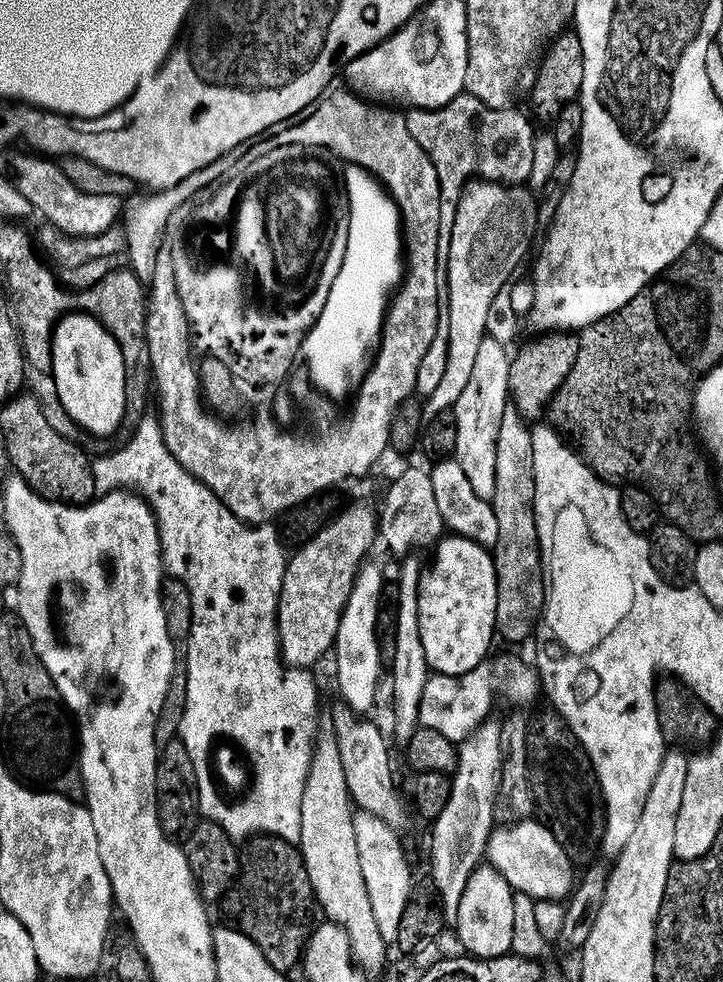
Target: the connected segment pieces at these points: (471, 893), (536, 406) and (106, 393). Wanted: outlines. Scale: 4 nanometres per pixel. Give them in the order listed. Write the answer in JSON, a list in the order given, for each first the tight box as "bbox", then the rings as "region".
[{"bbox":[455,866,517,960],"region":[[[481,866],[468,879],[458,910],[455,928],[471,955],[483,960],[498,959],[512,952],[516,925],[515,898],[517,893],[507,877],[494,866]]]},{"bbox":[510,332,582,422],"region":[[[552,332],[543,336],[546,337],[526,345],[510,364],[511,391],[515,394],[514,406],[520,416],[529,422],[545,419],[549,402],[564,384],[581,352],[582,338],[577,333]]]},{"bbox":[50,315,130,437],"region":[[[68,315],[56,326],[54,340],[60,343],[60,349],[52,356],[50,372],[58,384],[62,406],[70,409],[76,420],[84,420],[84,424],[88,424],[91,437],[115,437],[125,423],[130,391],[128,365],[120,344],[95,315]]]}]

